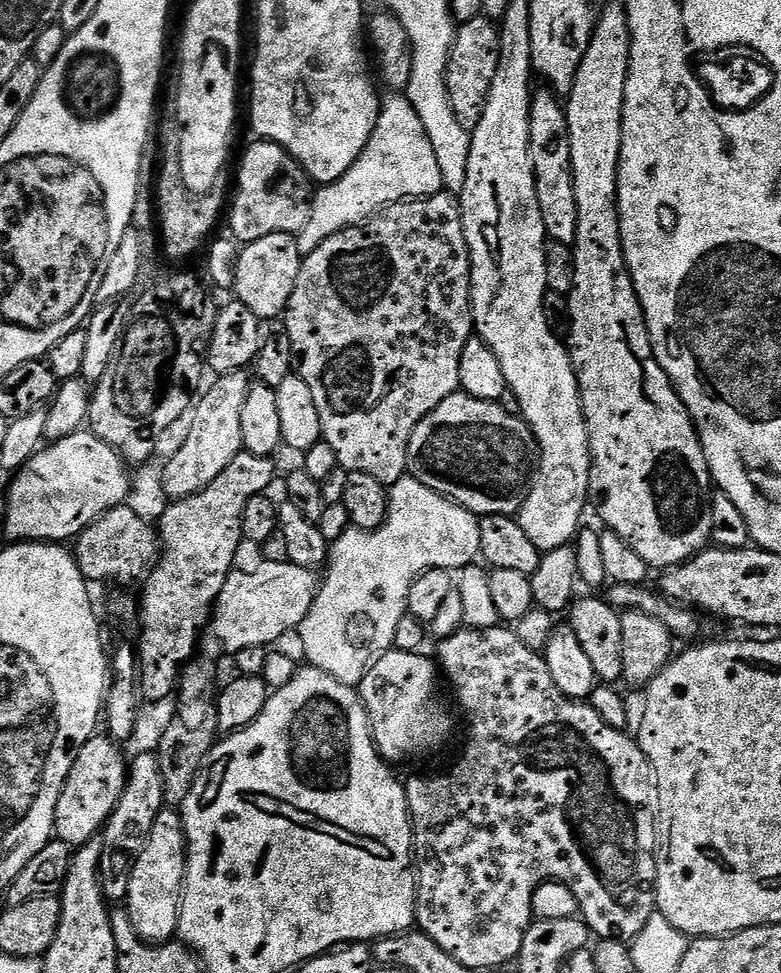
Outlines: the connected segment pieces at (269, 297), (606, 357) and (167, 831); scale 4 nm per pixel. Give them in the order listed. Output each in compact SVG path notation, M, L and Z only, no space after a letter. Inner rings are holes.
M291 232L266 234L266 238L243 245L237 258L235 299L250 306L261 321L268 322L276 315L279 317L287 309L290 294L294 294L301 263L302 253L296 244L296 236Z
M610 2L596 19L596 28L592 32L590 42L586 46L586 54L576 71L571 92L566 96L566 111L568 113L568 133L570 134L570 158L572 159L572 177L574 178L574 202L578 202L578 230L576 240L572 245L574 254L574 286L567 295L568 328L566 347L572 357L572 366L576 369L576 380L580 383L580 404L584 407L584 418L588 422L588 442L592 449L592 483L590 485L594 504L600 507L600 516L604 519L603 527L609 532L617 532L640 558L647 562L649 569L667 570L684 564L698 553L709 547L712 539L712 498L714 485L712 471L708 468L706 454L700 445L700 436L696 433L696 425L692 423L686 406L680 400L675 386L662 370L652 349L652 335L644 321L644 308L632 285L632 276L628 273L628 264L624 260L624 247L620 237L620 207L616 204L618 190L618 166L622 150L622 118L624 117L624 95L626 94L626 78L632 57L632 30L628 21L628 10L623 3Z
M165 806L150 826L150 838L132 862L126 907L134 930L150 944L169 943L180 926L180 898L184 894L184 869L188 839L184 837L184 817L175 807Z

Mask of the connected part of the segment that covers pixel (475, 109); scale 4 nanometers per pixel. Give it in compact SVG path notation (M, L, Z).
M481 14L461 23L456 29L456 41L448 59L448 97L458 122L466 129L478 126L486 109L487 95L500 58L500 29L497 21Z

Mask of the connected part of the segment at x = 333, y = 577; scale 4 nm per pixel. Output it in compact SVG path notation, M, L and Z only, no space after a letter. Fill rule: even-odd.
M406 474L398 481L391 485L390 495L388 497L388 517L384 519L384 525L380 528L357 528L350 526L338 537L337 540L331 541L330 544L330 560L327 565L328 577L323 577L322 583L316 589L316 597L310 606L310 610L306 614L306 618L300 623L298 635L300 635L300 644L304 647L304 656L309 665L318 668L333 676L338 682L349 686L359 686L364 683L364 676L367 674L372 664L383 656L385 652L393 651L395 642L395 630L398 624L402 622L402 618L408 611L408 595L410 594L410 586L414 586L414 582L419 578L421 572L427 572L429 568L446 568L449 570L459 570L468 567L480 556L480 522L476 515L470 509L462 507L454 500L449 500L447 496L443 496L440 492L435 492L430 486L426 486L420 480L411 474Z

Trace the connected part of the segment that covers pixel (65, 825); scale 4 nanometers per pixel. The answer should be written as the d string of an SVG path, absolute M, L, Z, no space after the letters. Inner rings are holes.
M108 734L91 736L86 746L82 746L58 798L55 839L69 846L79 846L101 835L102 829L112 817L112 811L118 806L118 798L122 798L124 783L128 781L128 764L120 748L121 745Z

